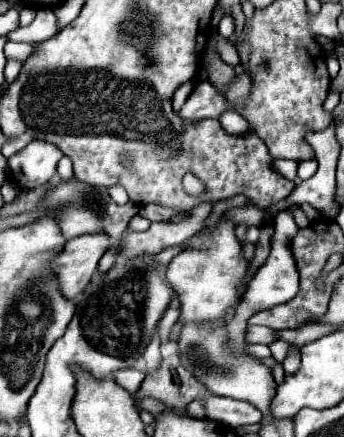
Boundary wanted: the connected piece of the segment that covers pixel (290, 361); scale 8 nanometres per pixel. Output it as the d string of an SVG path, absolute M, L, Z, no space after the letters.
M291 345L291 351L289 355L285 357L283 361L283 367L285 367L285 373L295 373L299 369L299 347L297 345Z

